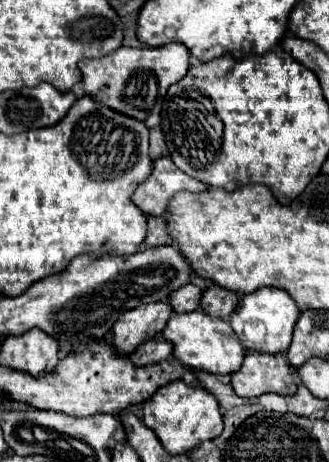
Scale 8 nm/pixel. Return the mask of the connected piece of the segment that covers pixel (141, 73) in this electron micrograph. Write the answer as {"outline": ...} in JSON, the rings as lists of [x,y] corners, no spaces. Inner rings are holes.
{"outline":[[[170,43],[156,49],[118,47],[106,57],[78,61],[78,69],[82,71],[82,87],[86,95],[118,113],[126,113],[128,117],[134,117],[138,121],[146,121],[150,115],[160,113],[168,87],[178,83],[186,75],[188,57],[188,49],[180,43]]]}

